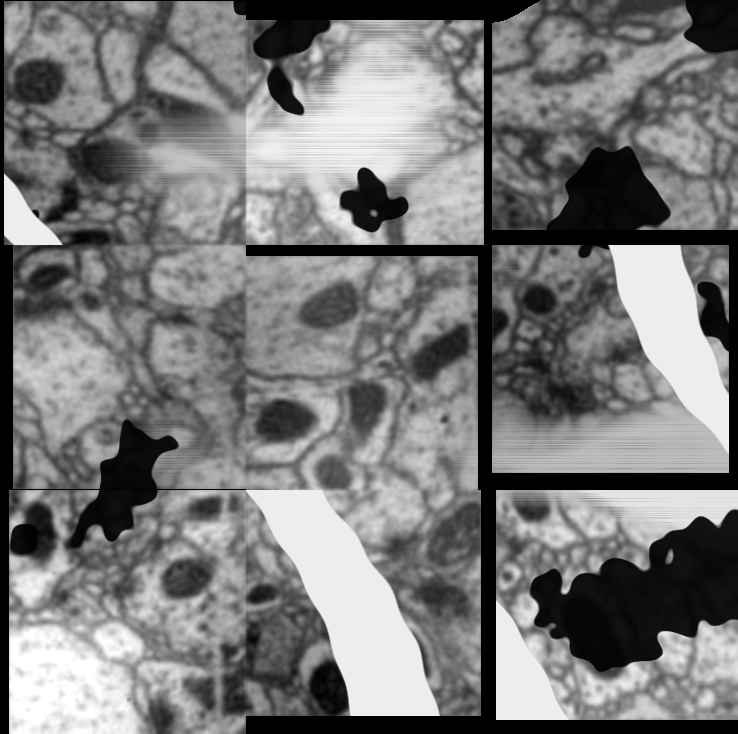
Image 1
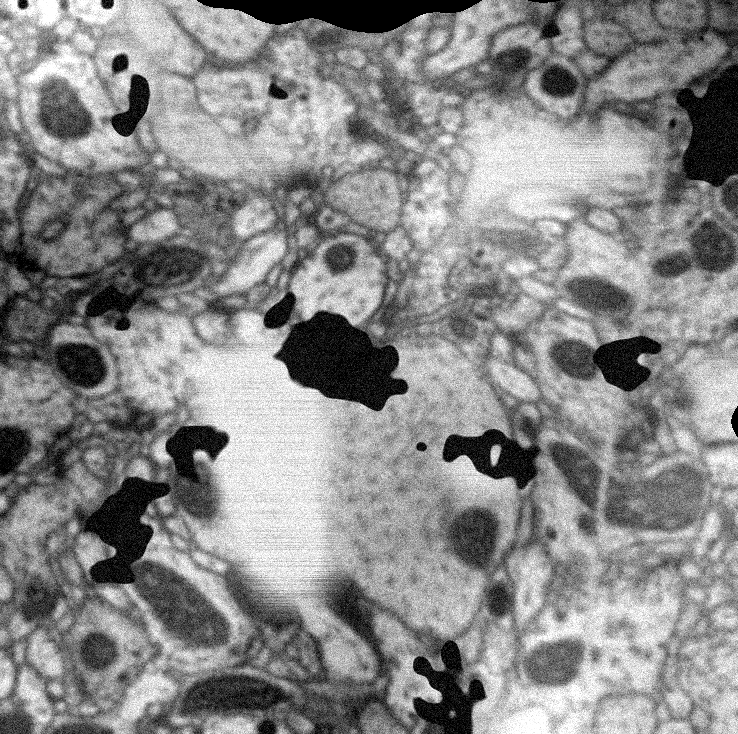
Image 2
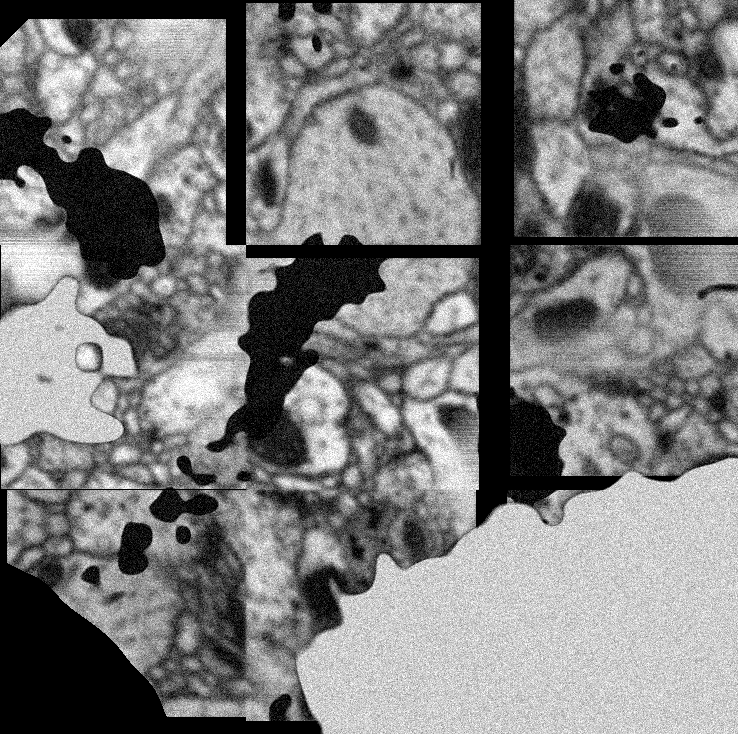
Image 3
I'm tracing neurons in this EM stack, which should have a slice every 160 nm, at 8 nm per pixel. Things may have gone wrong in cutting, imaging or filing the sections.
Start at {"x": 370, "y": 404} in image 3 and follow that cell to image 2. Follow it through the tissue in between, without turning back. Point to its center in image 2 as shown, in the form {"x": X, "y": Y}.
{"x": 253, "y": 328}

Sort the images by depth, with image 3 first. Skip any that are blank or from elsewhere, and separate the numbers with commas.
3, 2, 1

